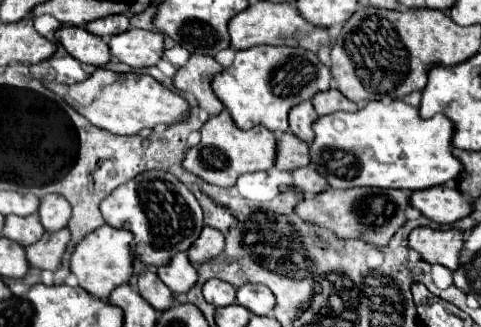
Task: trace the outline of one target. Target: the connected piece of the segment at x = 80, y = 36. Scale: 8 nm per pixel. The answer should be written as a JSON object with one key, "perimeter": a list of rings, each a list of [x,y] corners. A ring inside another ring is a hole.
{"perimeter":[[[60,27],[56,31],[56,39],[80,63],[94,65],[94,67],[104,67],[112,59],[110,47],[104,43],[104,39],[102,37],[92,37],[92,33],[88,33],[86,29]]]}

